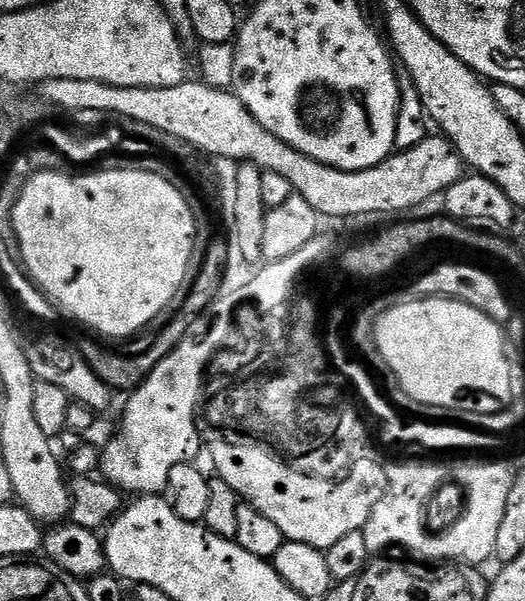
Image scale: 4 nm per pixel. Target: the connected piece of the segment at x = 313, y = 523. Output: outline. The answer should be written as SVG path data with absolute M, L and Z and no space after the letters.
M213 441L210 452L218 477L226 480L247 505L258 508L262 516L270 516L270 520L282 528L287 541L310 544L322 551L328 550L330 544L342 540L342 536L349 532L364 530L388 487L387 469L383 465L372 466L372 462L360 462L356 474L338 488L324 482L308 482L308 478L300 478L300 474L288 474L284 466L266 460L260 450L220 446Z

